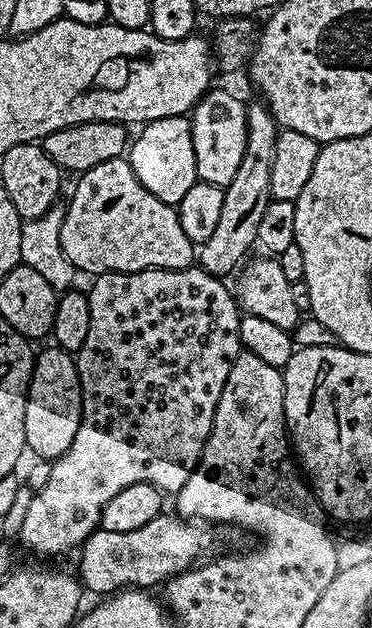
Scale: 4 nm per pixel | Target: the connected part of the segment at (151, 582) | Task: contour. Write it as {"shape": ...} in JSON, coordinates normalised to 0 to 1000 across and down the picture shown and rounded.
{"shape":[[[470,817],[411,823],[411,830],[347,849],[304,849],[274,842],[253,846],[210,873],[207,920],[237,943],[258,941],[266,951],[288,951],[333,938],[425,936],[462,916],[575,885],[591,876],[589,852],[578,846],[586,844],[524,830],[495,830]]]}

